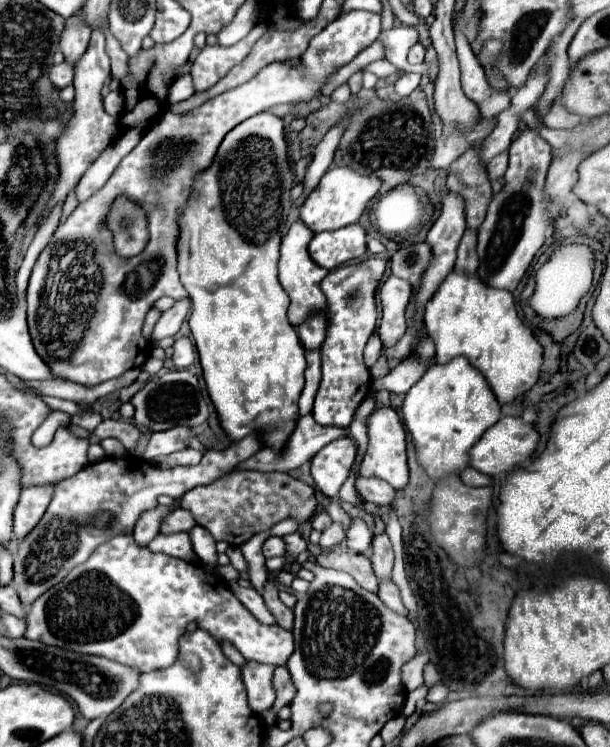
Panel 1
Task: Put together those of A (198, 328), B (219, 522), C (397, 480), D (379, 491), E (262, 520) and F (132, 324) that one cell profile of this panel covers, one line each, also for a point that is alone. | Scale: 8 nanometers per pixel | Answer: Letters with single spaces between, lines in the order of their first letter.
A
B E
C
D
F

